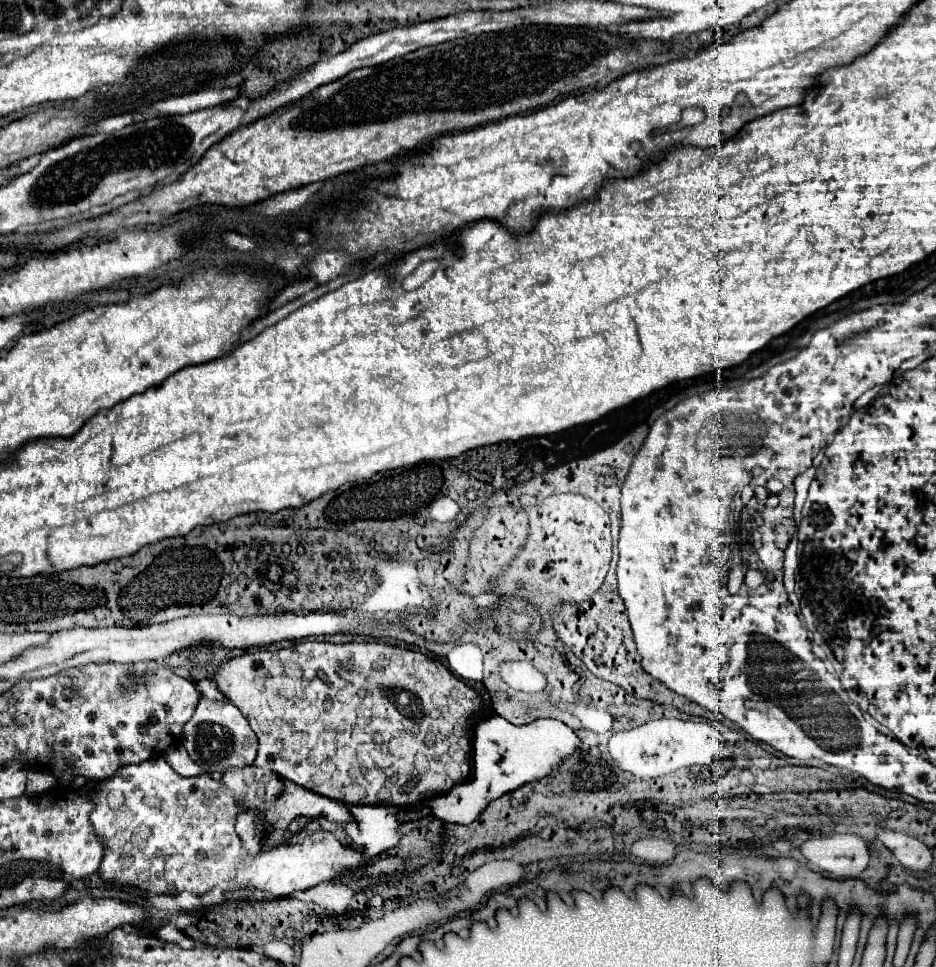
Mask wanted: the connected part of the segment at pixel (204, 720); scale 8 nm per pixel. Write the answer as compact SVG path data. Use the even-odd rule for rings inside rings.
M203 697L195 709L195 715L183 727L183 747L205 771L225 771L229 767L245 767L255 761L257 737L235 703L229 699L213 701Z

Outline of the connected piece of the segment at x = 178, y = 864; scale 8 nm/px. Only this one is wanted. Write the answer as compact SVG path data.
M153 757L137 765L121 767L113 777L95 783L85 777L75 777L73 781L81 787L81 793L87 793L95 787L95 811L91 823L97 835L105 843L105 857L99 867L99 873L107 881L127 883L155 893L181 893L189 891L195 895L207 893L211 887L221 887L223 891L235 891L241 887L269 891L275 897L289 897L293 891L307 891L325 881L351 881L355 877L381 877L407 869L407 859L399 855L385 855L375 861L365 857L363 851L341 845L333 833L317 831L307 837L303 843L279 845L259 855L251 855L241 847L241 841L235 833L235 815L237 803L233 795L219 783L213 781L207 773L199 777L181 777L177 775L163 757Z

